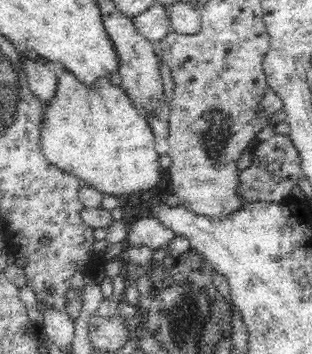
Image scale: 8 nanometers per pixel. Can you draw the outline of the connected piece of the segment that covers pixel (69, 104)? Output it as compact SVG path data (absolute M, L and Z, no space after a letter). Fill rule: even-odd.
M21 54L21 58L23 58L23 70L27 77L31 92L39 102L43 103L45 106L44 122L43 125L40 126L40 130L42 130L41 146L43 155L45 155L45 158L52 166L63 171L63 173L73 175L73 177L79 179L83 184L93 187L93 189L98 190L100 193L110 194L111 196L133 196L133 194L143 194L143 192L147 192L147 190L153 190L153 188L161 182L160 156L155 152L155 136L152 132L150 122L145 116L138 114L136 107L130 102L130 97L125 90L113 85L107 78L99 78L99 81L95 82L94 86L83 85L82 82L76 80L68 70L65 70L65 72L57 72L46 64L40 64L39 62L27 58L24 54Z

